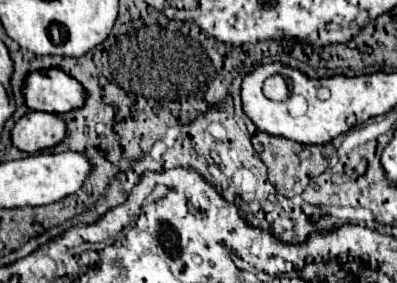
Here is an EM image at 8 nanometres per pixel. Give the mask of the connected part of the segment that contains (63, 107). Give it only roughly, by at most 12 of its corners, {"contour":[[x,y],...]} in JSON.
{"contour":[[60,69],[26,77],[30,109],[68,113],[84,107],[86,89]]}

